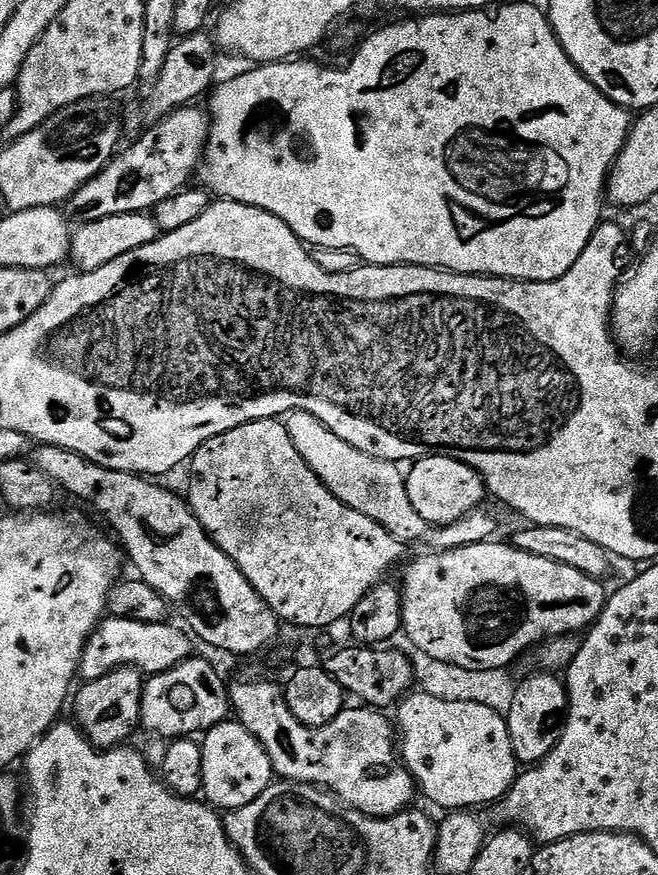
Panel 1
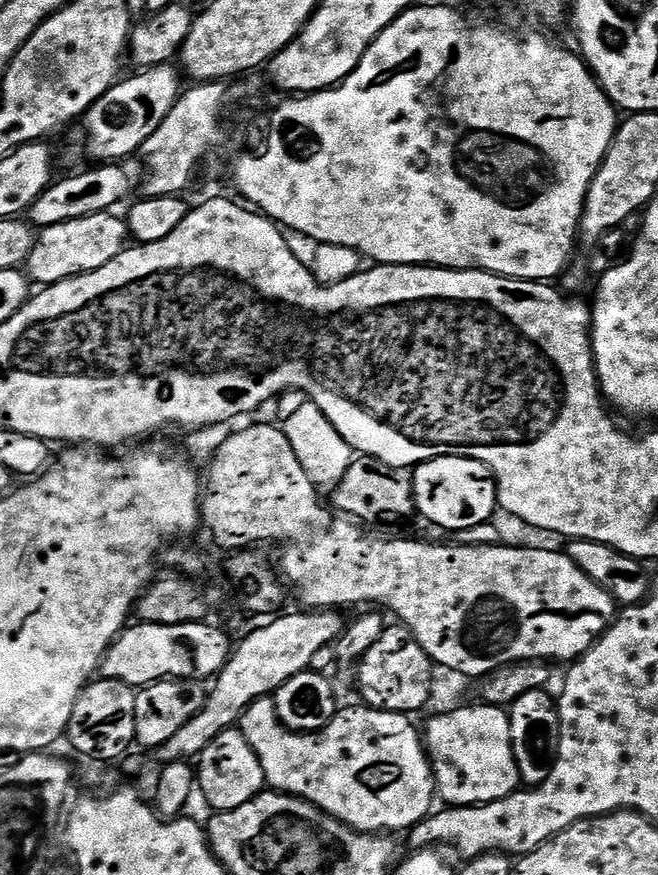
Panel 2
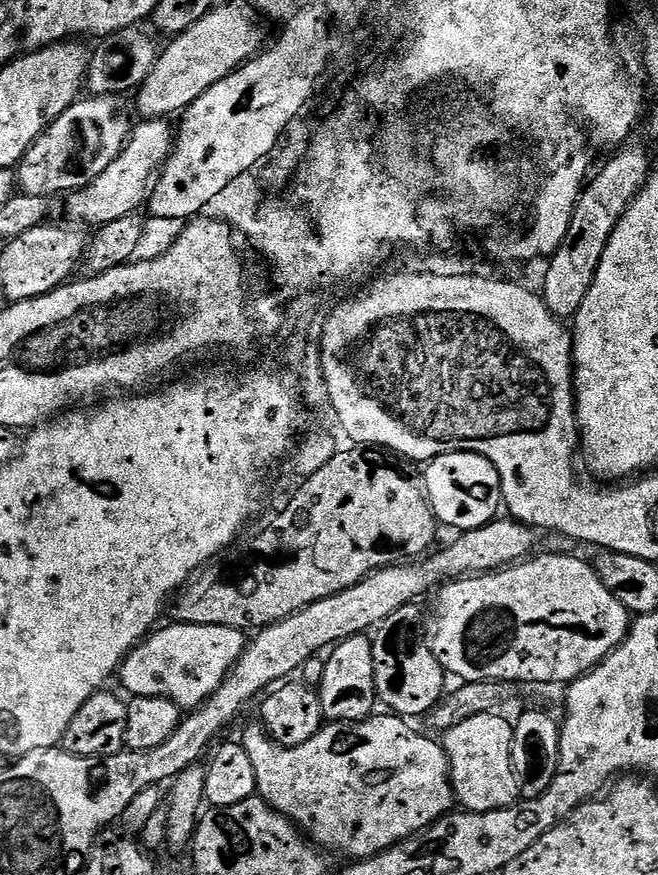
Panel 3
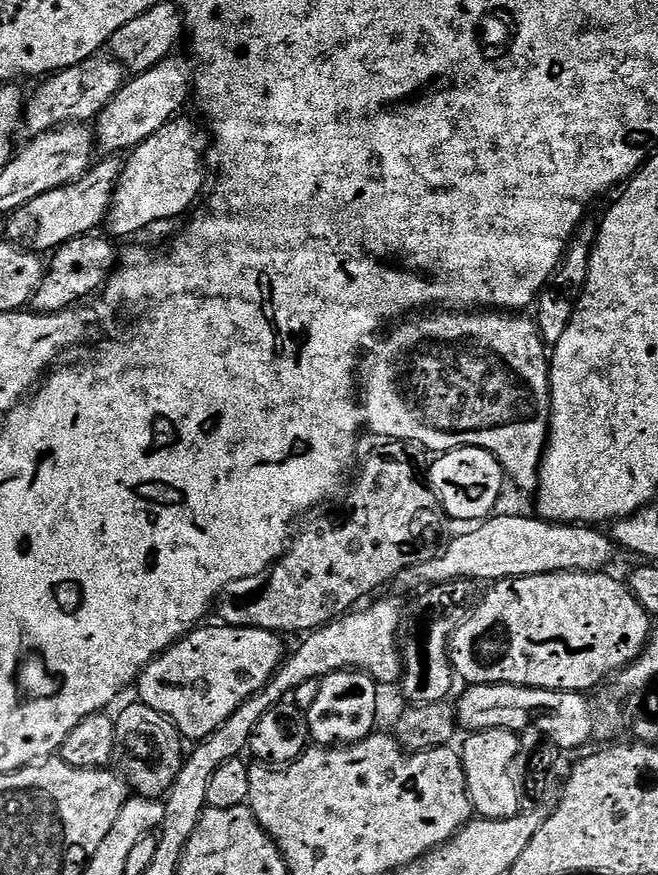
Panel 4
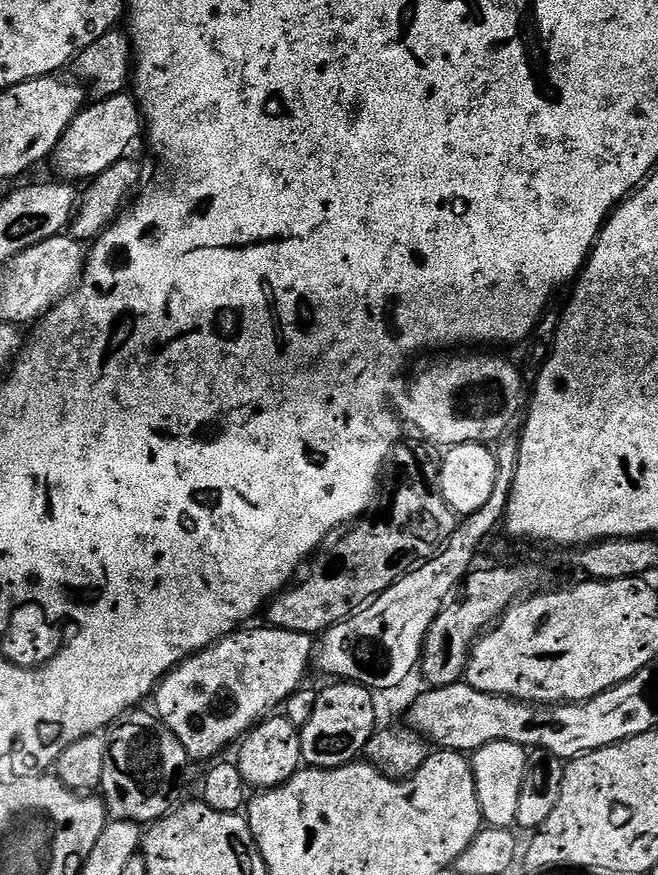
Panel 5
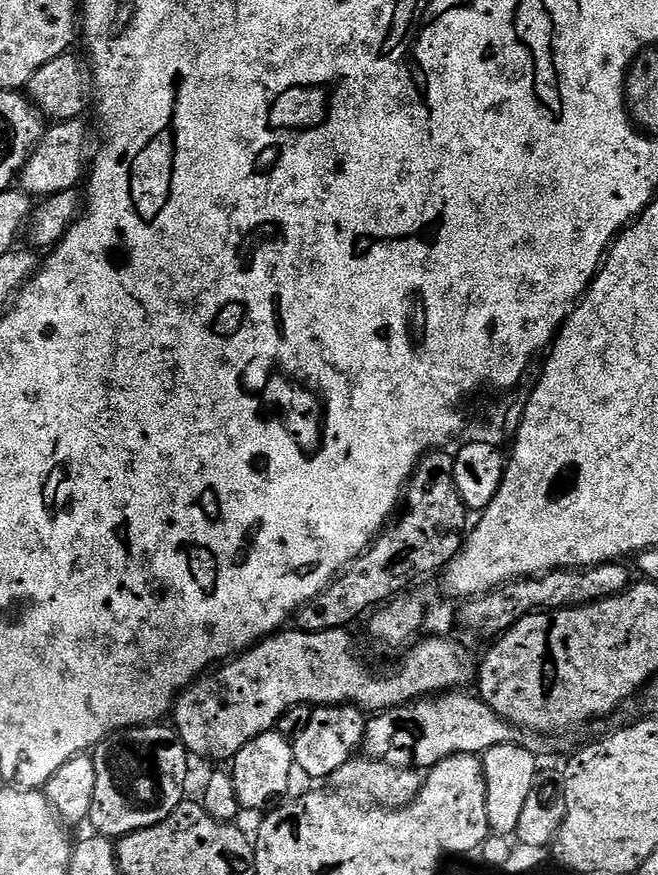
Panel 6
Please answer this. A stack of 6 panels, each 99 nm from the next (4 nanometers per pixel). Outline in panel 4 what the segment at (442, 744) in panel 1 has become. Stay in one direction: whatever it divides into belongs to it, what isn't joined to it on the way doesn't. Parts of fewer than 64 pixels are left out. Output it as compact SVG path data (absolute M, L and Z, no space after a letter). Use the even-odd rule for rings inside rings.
M484 729L473 732L462 747L464 773L468 783L468 796L477 817L485 820L505 820L521 815L518 786L514 786L512 768L520 749L520 736L506 730Z

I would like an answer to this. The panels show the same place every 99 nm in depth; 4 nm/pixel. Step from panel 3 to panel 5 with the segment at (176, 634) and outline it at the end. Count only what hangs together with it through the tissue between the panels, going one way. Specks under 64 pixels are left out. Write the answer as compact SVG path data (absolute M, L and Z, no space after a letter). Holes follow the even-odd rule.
M249 627L223 636L167 672L157 684L155 715L171 730L174 738L182 742L189 761L216 758L211 756L247 736L307 681L304 679L314 656L313 637L263 627Z

